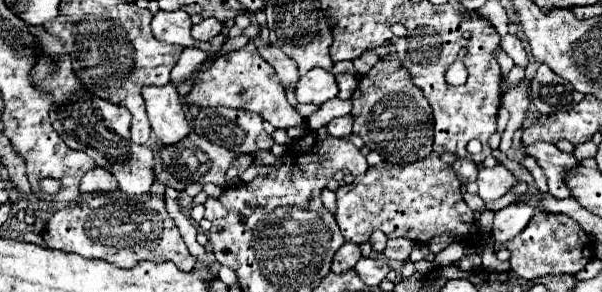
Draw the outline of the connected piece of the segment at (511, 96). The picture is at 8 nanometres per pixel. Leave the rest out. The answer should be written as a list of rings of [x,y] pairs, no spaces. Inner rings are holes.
[[[521,79],[519,83],[511,85],[509,91],[503,95],[503,107],[509,109],[511,117],[509,117],[509,123],[503,131],[503,139],[501,139],[501,145],[499,149],[501,151],[507,151],[511,147],[511,139],[513,139],[513,133],[523,125],[523,119],[525,119],[525,111],[529,107],[529,97],[527,97],[527,87],[529,87],[529,81],[531,79]]]

